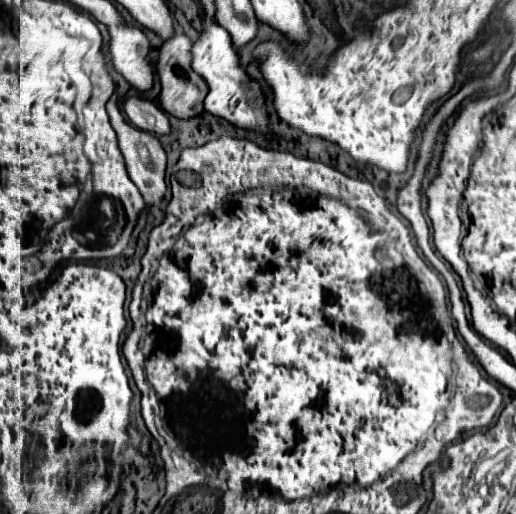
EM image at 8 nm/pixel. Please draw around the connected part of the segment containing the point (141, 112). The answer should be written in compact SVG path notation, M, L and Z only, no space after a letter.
M139 94L127 96L123 102L123 112L133 126L151 134L169 134L171 126L165 112L155 106L151 100L141 98Z

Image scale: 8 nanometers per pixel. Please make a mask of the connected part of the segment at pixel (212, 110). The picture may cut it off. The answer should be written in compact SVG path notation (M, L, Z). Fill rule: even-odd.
M205 22L203 32L199 34L199 38L191 48L191 68L209 86L209 94L205 98L205 110L209 114L225 118L239 128L249 128L261 134L269 134L265 98L261 94L261 86L249 80L249 76L239 66L239 56L235 52L235 46L231 44L229 32L223 26L215 22Z

